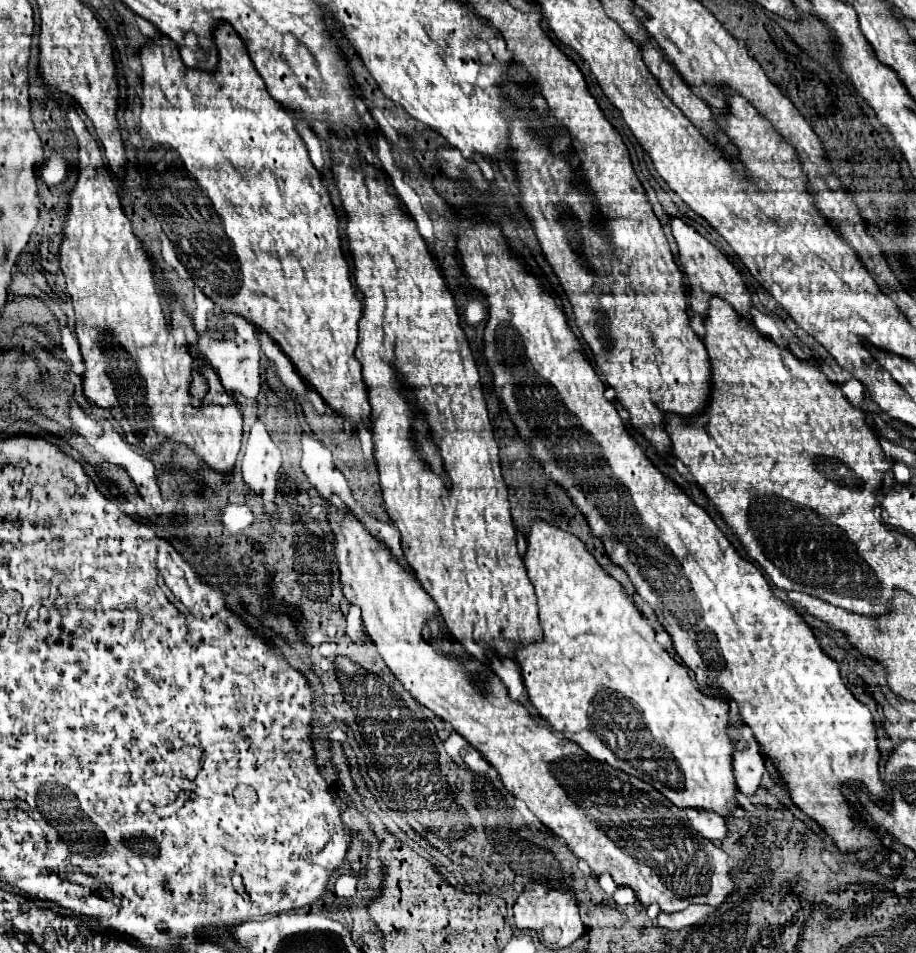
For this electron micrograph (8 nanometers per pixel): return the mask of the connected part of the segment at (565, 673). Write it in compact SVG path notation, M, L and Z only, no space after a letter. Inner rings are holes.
M534 518L530 524L528 544L524 552L524 566L538 594L538 610L544 640L518 646L514 658L522 672L528 698L536 706L540 716L553 730L574 740L576 732L590 726L592 702L596 698L602 698L612 692L630 698L632 706L640 710L642 722L646 722L646 730L652 734L654 740L658 740L664 748L670 750L680 770L680 774L658 774L638 778L658 788L676 806L702 806L718 812L720 816L726 816L726 802L736 800L736 782L730 768L734 744L726 734L726 698L702 694L702 690L694 686L688 670L682 664L678 664L656 642L654 628L638 612L638 608L634 606L626 590L620 586L620 582L598 564L598 560L588 552L584 542L578 540L574 534L560 530L548 520Z

